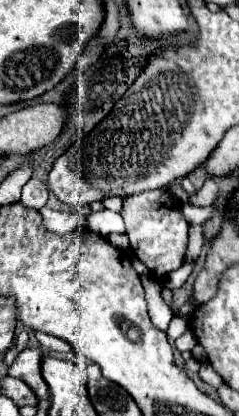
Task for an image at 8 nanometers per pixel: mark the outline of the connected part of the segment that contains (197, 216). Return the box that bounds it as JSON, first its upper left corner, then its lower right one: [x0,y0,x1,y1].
[181,204,207,224]

